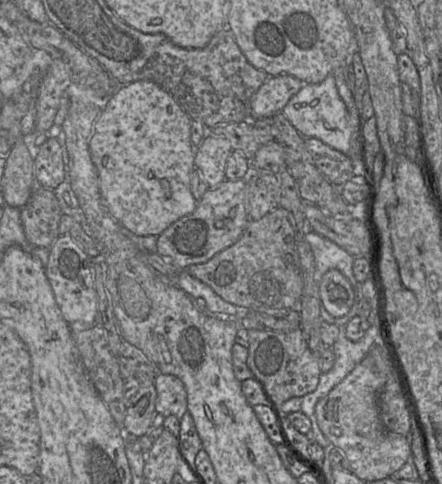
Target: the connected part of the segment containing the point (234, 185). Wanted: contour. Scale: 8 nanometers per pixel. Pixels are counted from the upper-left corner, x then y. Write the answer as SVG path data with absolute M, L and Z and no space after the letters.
M226 179L218 186L208 188L193 213L177 220L157 237L157 253L172 258L183 270L194 264L205 263L233 245L249 223L246 185L244 179Z

